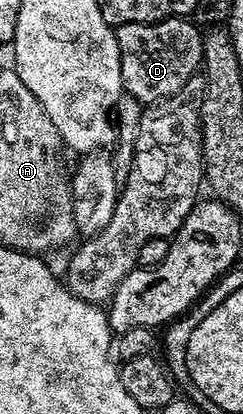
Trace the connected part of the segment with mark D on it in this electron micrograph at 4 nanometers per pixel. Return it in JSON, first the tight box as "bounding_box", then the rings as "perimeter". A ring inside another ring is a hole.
{"bounding_box":[115,16,204,105],"perimeter":[[[170,16],[154,24],[120,24],[115,28],[115,37],[121,58],[124,93],[141,100],[144,105],[177,94],[187,79],[200,71],[204,33],[200,25],[190,19]]]}

